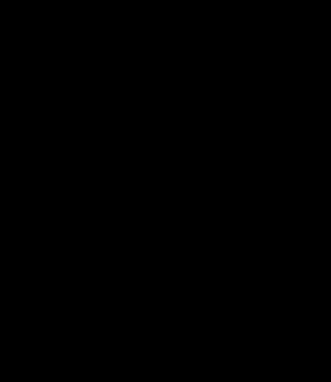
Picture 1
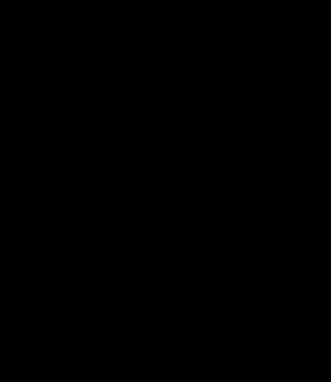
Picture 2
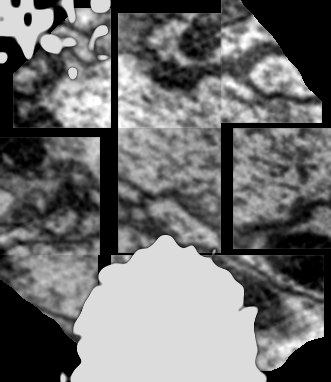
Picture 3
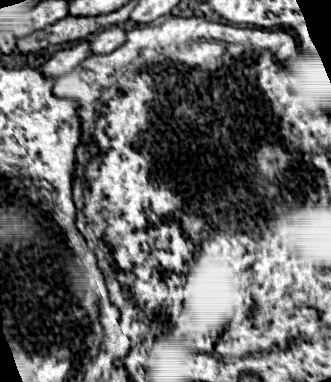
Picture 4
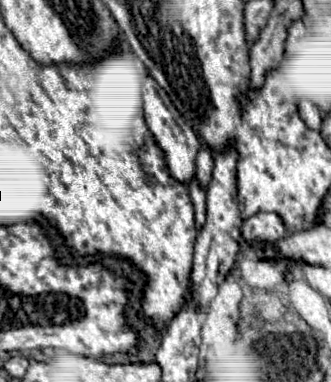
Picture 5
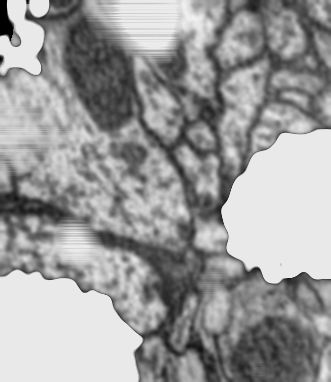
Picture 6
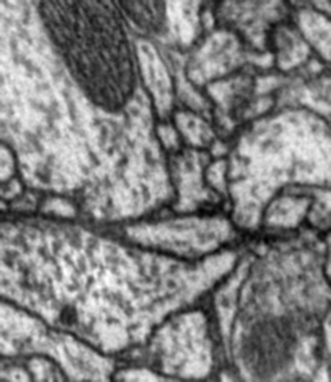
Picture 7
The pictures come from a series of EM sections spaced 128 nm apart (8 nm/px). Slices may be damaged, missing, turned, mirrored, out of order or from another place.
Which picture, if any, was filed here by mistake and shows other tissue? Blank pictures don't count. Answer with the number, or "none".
4

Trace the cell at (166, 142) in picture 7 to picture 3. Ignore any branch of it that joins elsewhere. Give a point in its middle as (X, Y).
(123, 190)

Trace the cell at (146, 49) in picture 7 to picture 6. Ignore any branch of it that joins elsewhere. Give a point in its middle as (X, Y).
(162, 114)

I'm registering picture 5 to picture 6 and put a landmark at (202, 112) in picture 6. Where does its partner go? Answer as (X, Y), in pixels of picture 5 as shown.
(205, 116)

